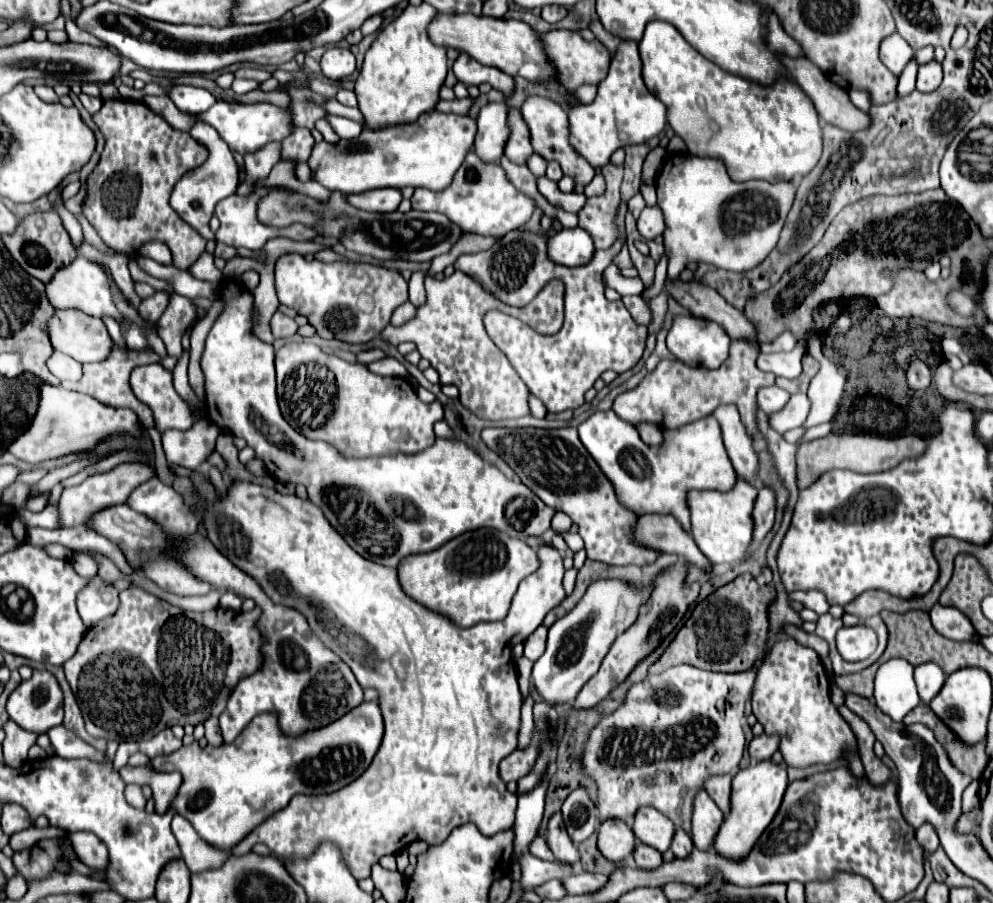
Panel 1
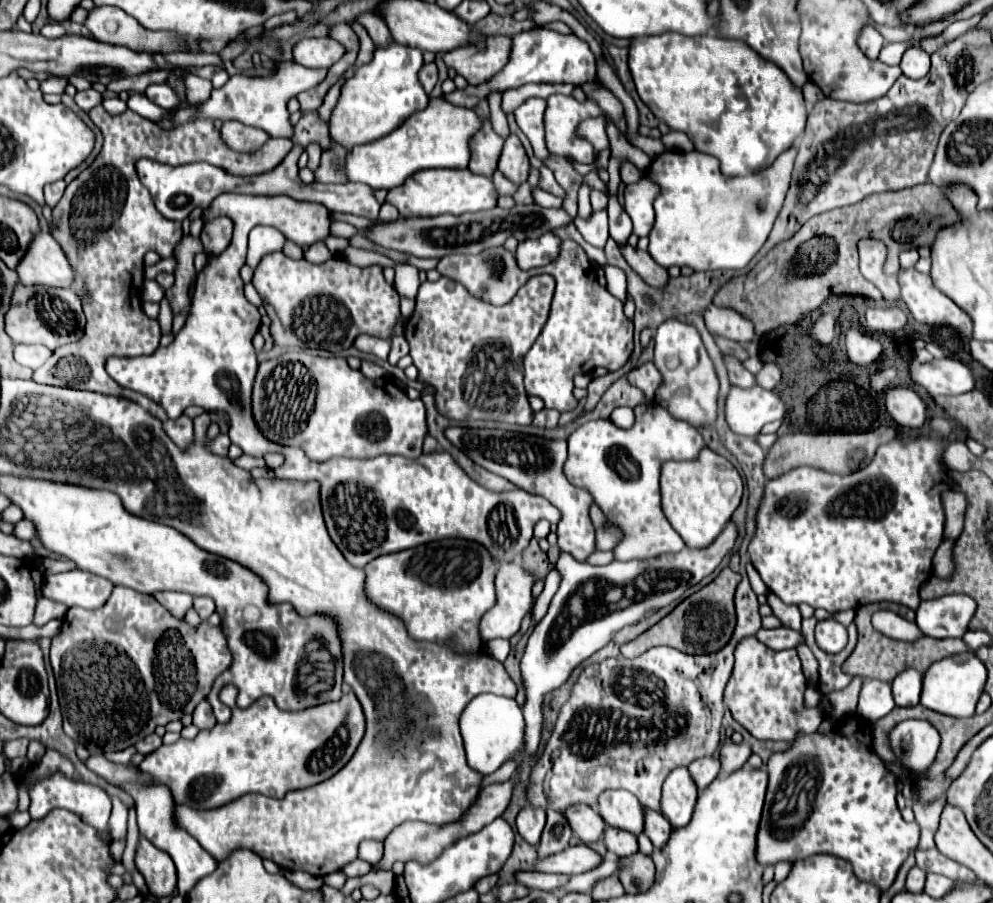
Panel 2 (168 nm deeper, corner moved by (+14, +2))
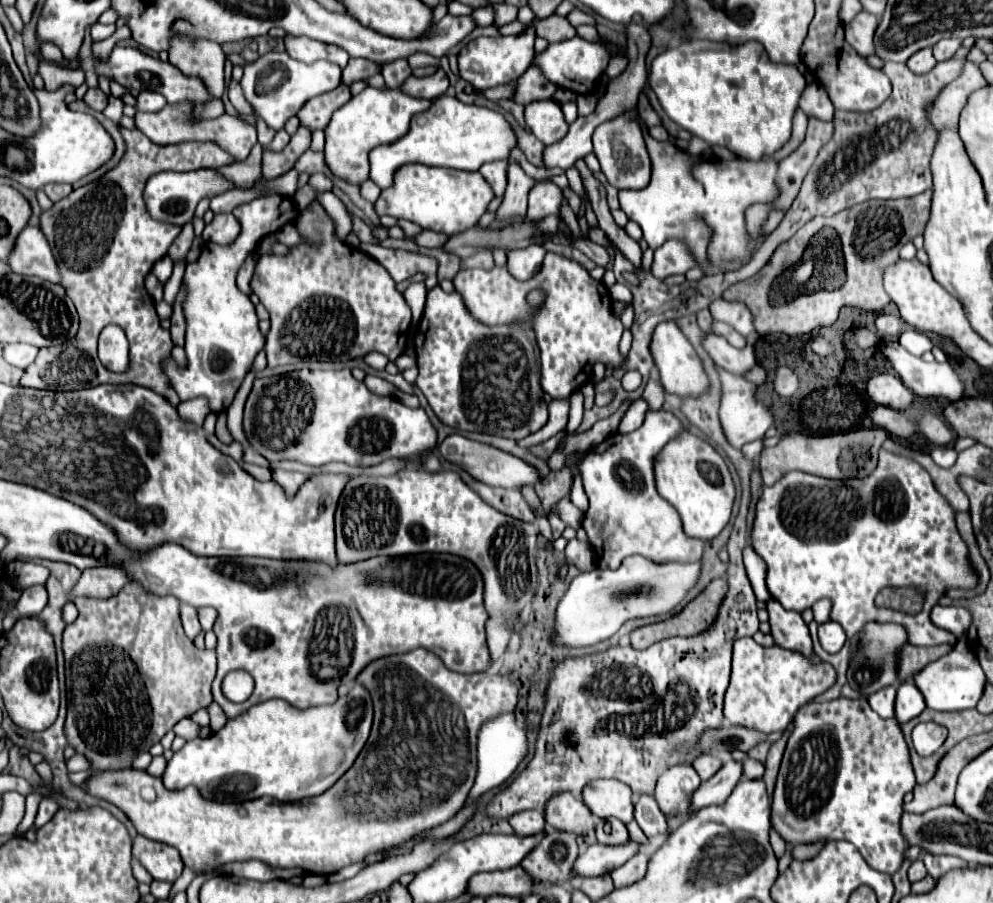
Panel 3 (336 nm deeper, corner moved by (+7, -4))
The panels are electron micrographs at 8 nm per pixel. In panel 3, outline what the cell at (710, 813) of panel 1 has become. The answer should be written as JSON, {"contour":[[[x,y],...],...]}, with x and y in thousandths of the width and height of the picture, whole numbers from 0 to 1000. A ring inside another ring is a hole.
{"contour":[[[680,847],[672,852],[660,874],[660,887],[672,907],[688,907],[696,900],[696,883],[704,874],[706,863],[696,847]]]}

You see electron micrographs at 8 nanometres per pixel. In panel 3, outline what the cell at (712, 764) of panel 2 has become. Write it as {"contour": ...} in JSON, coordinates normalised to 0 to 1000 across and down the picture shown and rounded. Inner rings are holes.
{"contour":[[[712,834],[706,836],[706,838],[702,838],[702,843],[698,843],[698,852],[706,860],[706,865],[714,865],[726,849],[728,849],[728,845],[722,838],[712,836]]]}

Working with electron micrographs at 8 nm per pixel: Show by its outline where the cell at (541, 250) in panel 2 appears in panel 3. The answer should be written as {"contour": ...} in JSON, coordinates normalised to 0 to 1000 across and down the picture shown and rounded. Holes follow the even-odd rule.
{"contour":[[[535,271],[533,276],[511,280],[511,298],[519,309],[531,311],[545,298],[549,282],[551,278],[545,271]]]}

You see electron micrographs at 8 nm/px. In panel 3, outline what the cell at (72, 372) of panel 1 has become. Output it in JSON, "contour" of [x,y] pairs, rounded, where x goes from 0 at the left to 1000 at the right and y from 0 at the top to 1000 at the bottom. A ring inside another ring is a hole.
{"contour":[[[9,380],[3,384],[5,400],[19,409],[27,409],[37,398],[37,391],[39,391],[37,384],[31,384],[25,380]]]}

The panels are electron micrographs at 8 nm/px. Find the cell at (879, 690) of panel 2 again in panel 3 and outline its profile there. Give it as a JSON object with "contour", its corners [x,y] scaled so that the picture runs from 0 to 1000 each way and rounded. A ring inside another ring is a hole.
{"contour":[[[895,759],[883,767],[879,767],[875,772],[875,781],[877,785],[889,794],[889,796],[897,796],[901,794],[901,767],[903,767],[903,761],[901,759]]]}

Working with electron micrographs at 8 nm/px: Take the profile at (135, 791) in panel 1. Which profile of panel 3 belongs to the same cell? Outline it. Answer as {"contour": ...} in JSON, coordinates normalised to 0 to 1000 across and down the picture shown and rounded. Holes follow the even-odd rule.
{"contour":[[[136,949],[132,951],[132,958],[134,958],[134,969],[136,969],[136,973],[138,973],[140,978],[148,978],[148,980],[150,980],[150,978],[154,976],[154,971],[148,967],[148,962],[146,962]]]}

